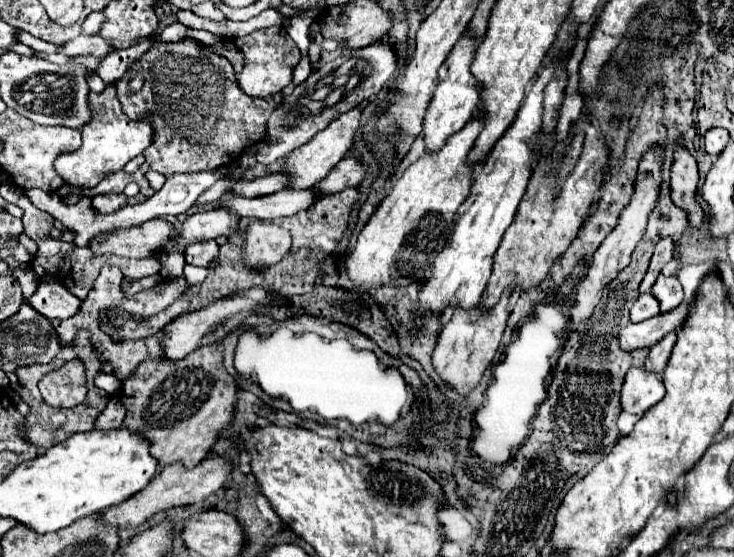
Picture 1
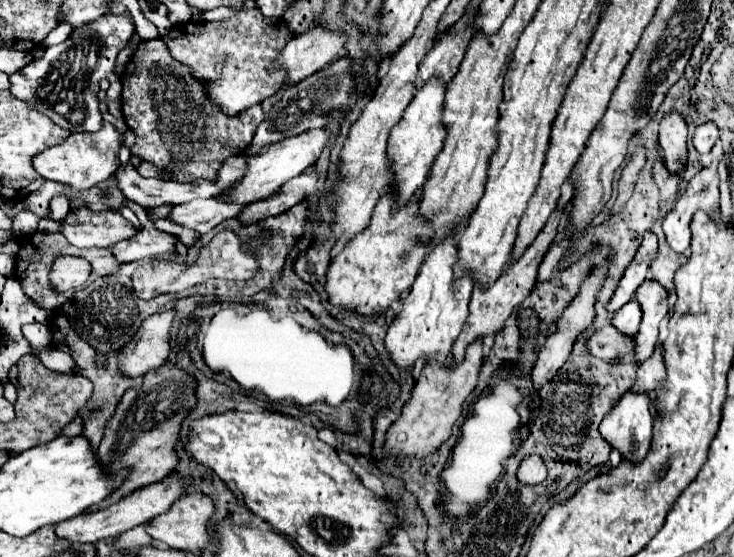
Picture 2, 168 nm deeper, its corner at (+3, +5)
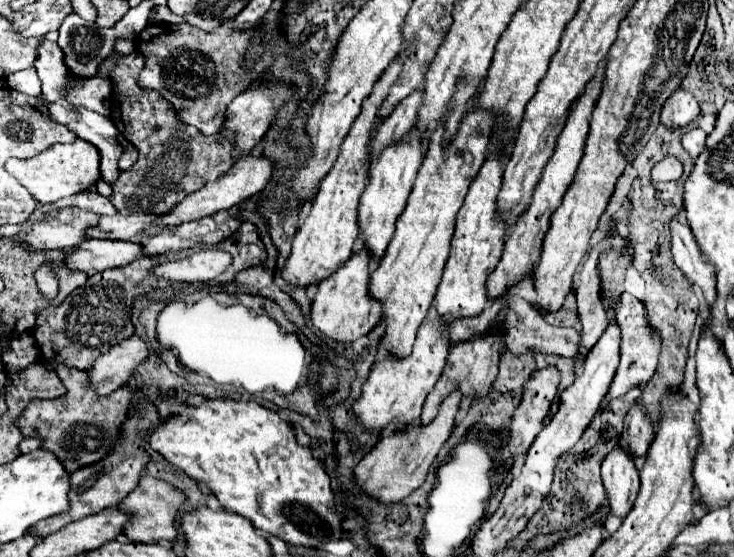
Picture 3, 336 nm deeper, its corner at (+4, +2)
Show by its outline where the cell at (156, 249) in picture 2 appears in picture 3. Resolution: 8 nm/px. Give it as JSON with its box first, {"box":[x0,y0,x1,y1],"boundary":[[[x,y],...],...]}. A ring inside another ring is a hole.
{"box":[67,238,143,274],"boundary":[[[91,238],[87,244],[67,250],[67,266],[73,270],[83,270],[87,274],[97,274],[109,268],[121,268],[137,260],[143,252],[143,244],[125,240],[97,240]]]}

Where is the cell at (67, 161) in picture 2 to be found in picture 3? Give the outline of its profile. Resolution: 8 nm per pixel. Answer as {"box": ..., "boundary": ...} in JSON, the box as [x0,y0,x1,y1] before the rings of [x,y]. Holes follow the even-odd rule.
{"box":[7,138,101,204],"boundary":[[[75,138],[69,144],[55,144],[53,148],[47,148],[45,152],[33,158],[25,158],[25,160],[11,158],[7,162],[7,172],[13,174],[25,188],[29,188],[29,192],[41,204],[49,204],[49,202],[55,202],[67,196],[75,196],[79,192],[93,188],[101,176],[99,164],[101,164],[99,150],[91,142]]]}

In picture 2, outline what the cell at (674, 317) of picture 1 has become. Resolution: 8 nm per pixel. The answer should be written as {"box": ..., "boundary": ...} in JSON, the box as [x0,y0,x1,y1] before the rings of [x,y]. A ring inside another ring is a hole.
{"box":[586,325,634,359],"boundary":[[[606,325],[586,339],[586,349],[598,359],[628,357],[634,353],[634,339],[618,333],[612,325]]]}

